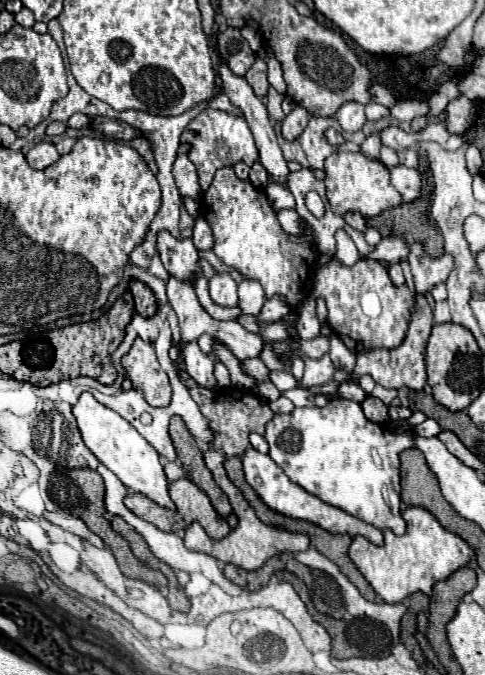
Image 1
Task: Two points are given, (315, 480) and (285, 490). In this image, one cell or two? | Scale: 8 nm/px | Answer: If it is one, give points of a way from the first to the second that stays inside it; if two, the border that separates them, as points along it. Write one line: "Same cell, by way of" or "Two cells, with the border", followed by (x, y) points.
Two cells, with the border (269, 455), (294, 484), (304, 488), (306, 492), (314, 494), (322, 502), (342, 510)

